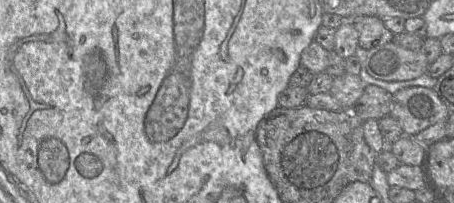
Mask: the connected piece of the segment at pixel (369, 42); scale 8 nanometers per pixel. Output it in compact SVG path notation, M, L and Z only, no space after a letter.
M354 16L345 20L351 20L351 24L358 32L360 50L370 50L393 40L394 34L384 26L385 19L375 16Z

